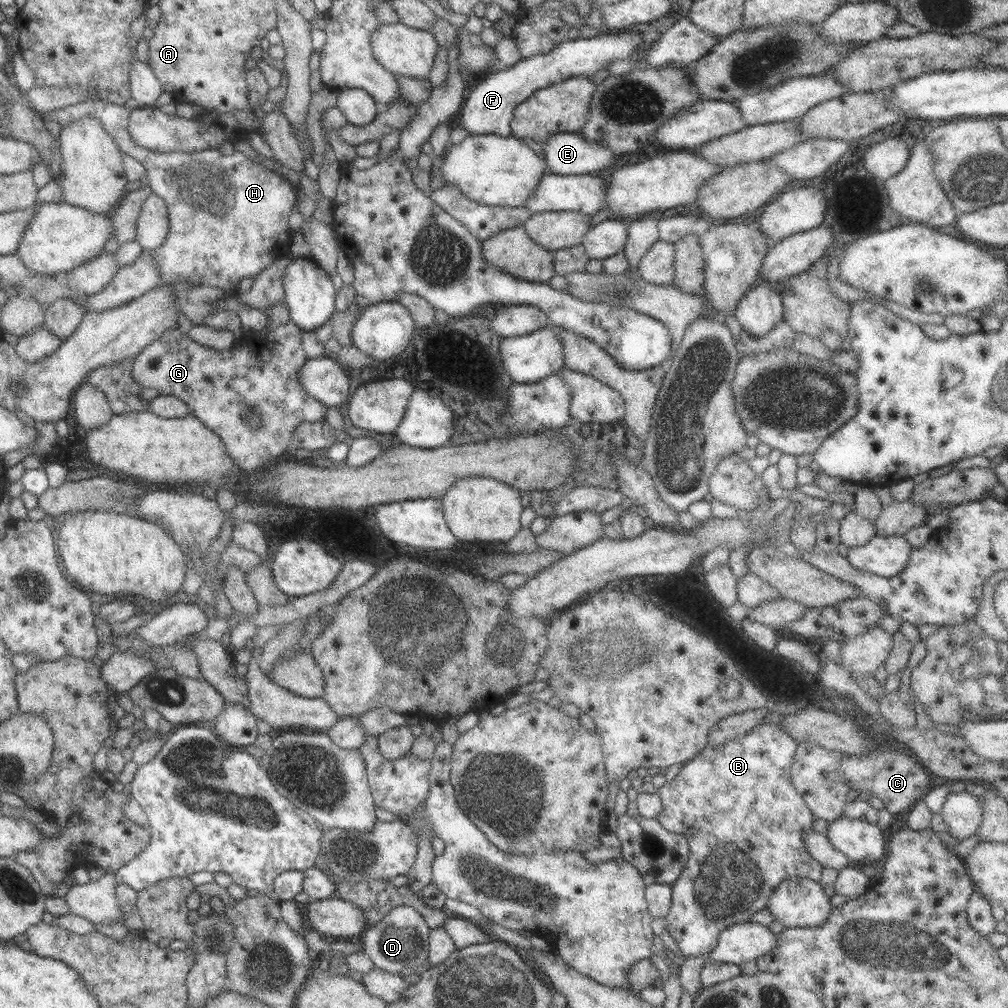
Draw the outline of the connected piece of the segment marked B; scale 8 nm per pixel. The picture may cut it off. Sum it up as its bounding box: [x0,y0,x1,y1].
[656,722,822,957]

